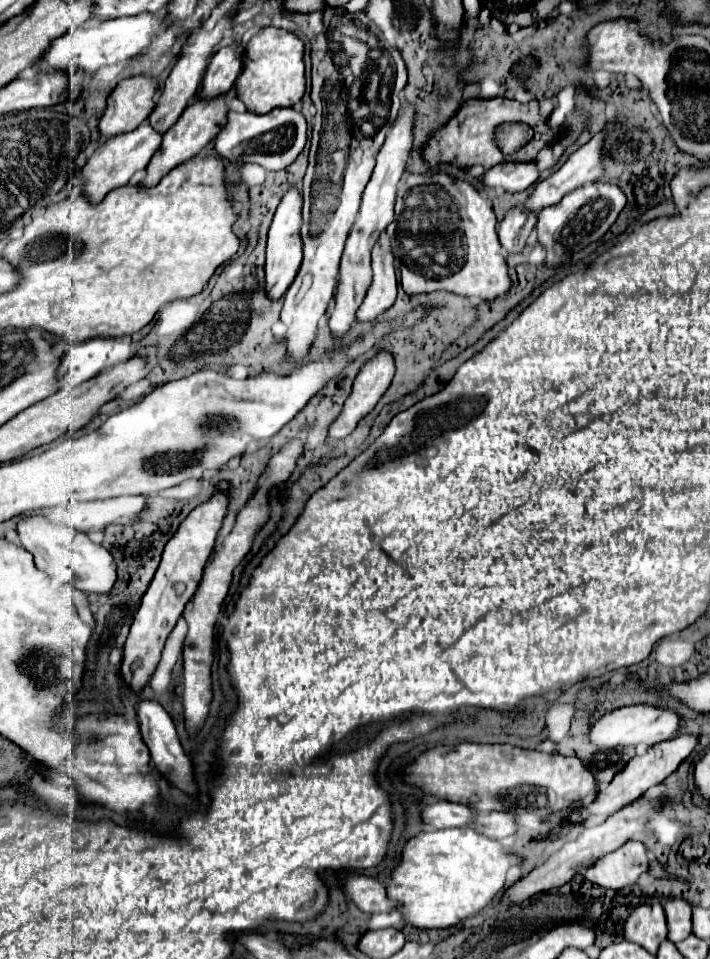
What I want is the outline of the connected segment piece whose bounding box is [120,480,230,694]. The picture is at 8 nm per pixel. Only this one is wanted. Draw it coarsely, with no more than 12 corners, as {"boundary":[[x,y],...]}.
{"boundary":[[230,482],[168,540],[134,614],[120,666],[140,694],[198,588]]}

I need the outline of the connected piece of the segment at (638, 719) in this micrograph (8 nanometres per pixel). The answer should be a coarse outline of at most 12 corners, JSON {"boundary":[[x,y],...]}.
{"boundary":[[624,706],[588,732],[598,748],[654,746],[674,738],[678,714]]}

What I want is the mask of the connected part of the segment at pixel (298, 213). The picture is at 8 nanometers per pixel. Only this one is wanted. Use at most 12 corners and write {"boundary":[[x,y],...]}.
{"boundary":[[290,188],[268,232],[266,296],[282,300],[302,262],[302,194]]}

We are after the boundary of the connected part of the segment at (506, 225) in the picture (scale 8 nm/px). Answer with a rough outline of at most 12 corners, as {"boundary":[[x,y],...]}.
{"boundary":[[510,210],[498,228],[506,254],[522,252],[536,214]]}

